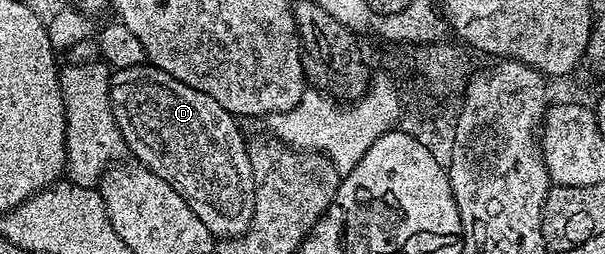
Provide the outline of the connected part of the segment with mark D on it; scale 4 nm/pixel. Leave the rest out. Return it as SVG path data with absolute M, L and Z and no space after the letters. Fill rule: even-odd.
M148 62L114 71L109 81L109 93L111 94L111 110L115 114L115 122L119 126L121 136L125 139L126 149L130 153L133 151L138 156L137 160L142 165L149 168L159 178L163 178L166 184L173 187L186 200L187 206L198 215L199 221L206 226L207 230L212 232L214 237L220 238L220 236L225 236L221 238L232 238L243 235L253 222L255 178L253 177L253 167L249 161L249 149L246 137L241 137L241 128L237 125L240 124L238 117L234 116L232 112L228 112L223 106L219 106L219 102L215 102L215 98L211 98L207 94L203 94L199 90L195 90L175 78L171 78L171 74L153 67Z

